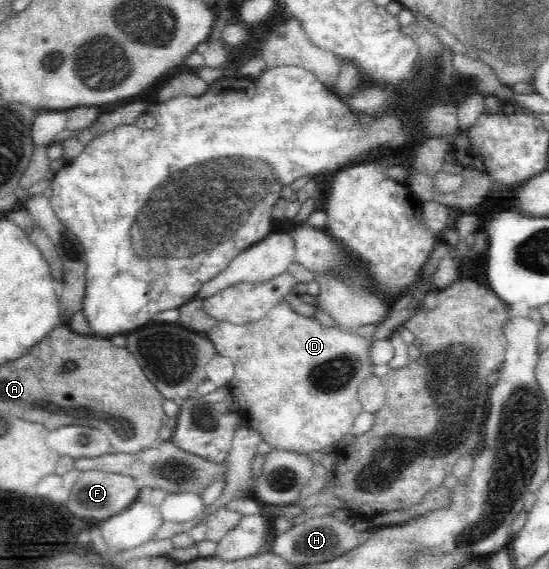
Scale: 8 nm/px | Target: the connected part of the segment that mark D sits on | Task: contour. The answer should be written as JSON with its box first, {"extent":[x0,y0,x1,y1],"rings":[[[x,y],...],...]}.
{"extent":[205,276,433,454],"rings":[[[433,276],[419,283],[414,292],[416,298],[404,311],[396,311],[383,319],[370,337],[363,337],[351,331],[341,331],[337,327],[328,327],[295,312],[287,301],[276,304],[262,319],[247,325],[217,321],[217,324],[205,335],[215,345],[219,355],[234,362],[234,376],[227,386],[239,405],[238,414],[253,430],[256,430],[273,449],[281,449],[301,454],[313,453],[334,445],[343,436],[351,432],[355,418],[363,411],[358,399],[360,384],[373,375],[374,364],[370,360],[370,346],[373,340],[383,340],[397,330],[397,326],[420,307],[421,296],[433,290]]]}

